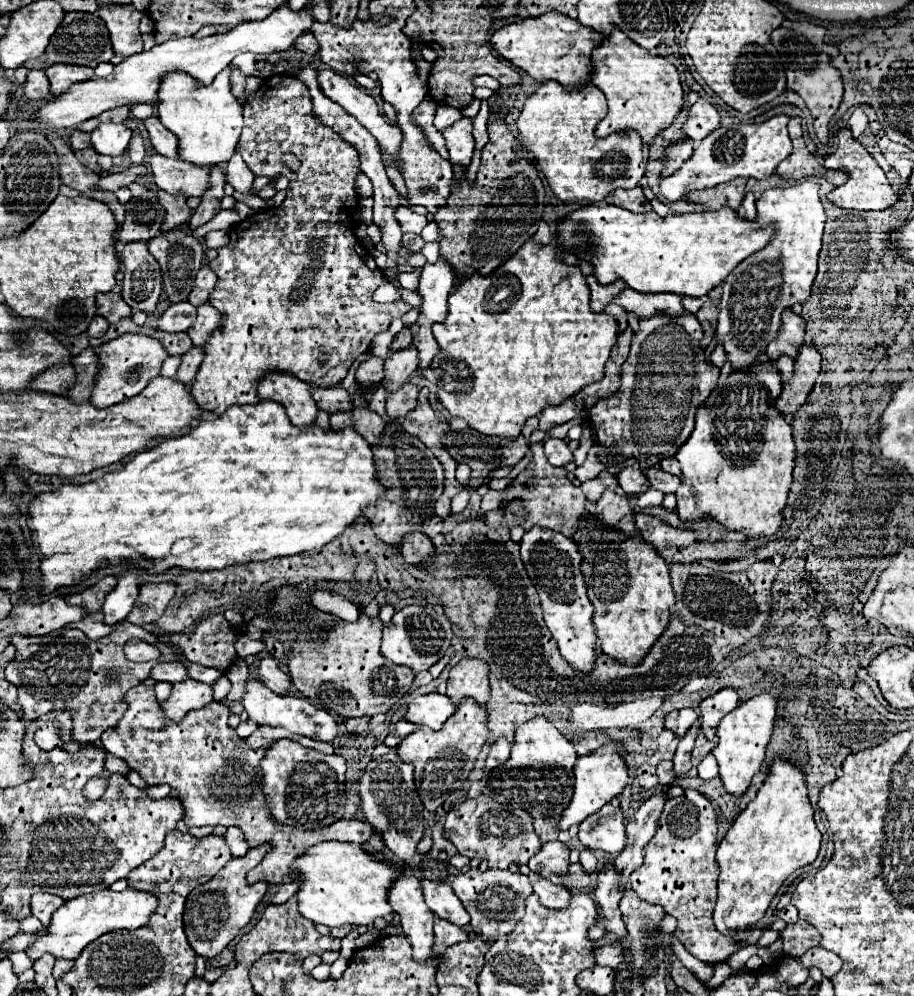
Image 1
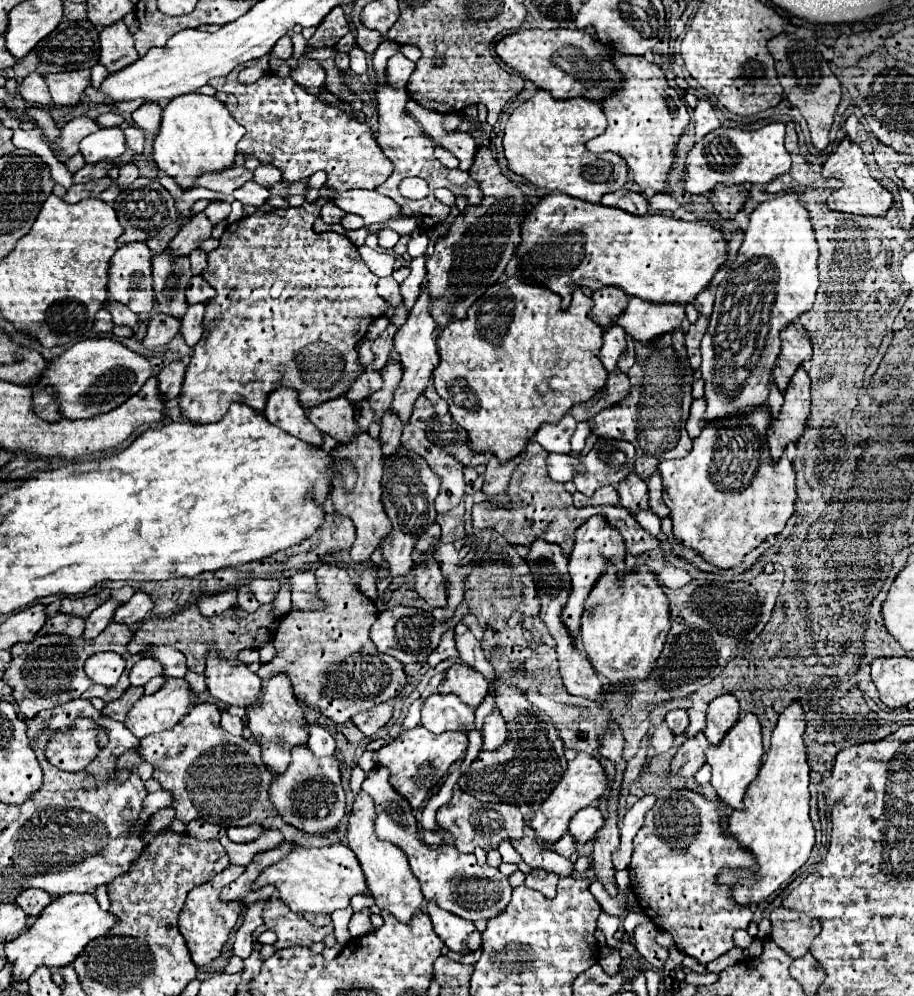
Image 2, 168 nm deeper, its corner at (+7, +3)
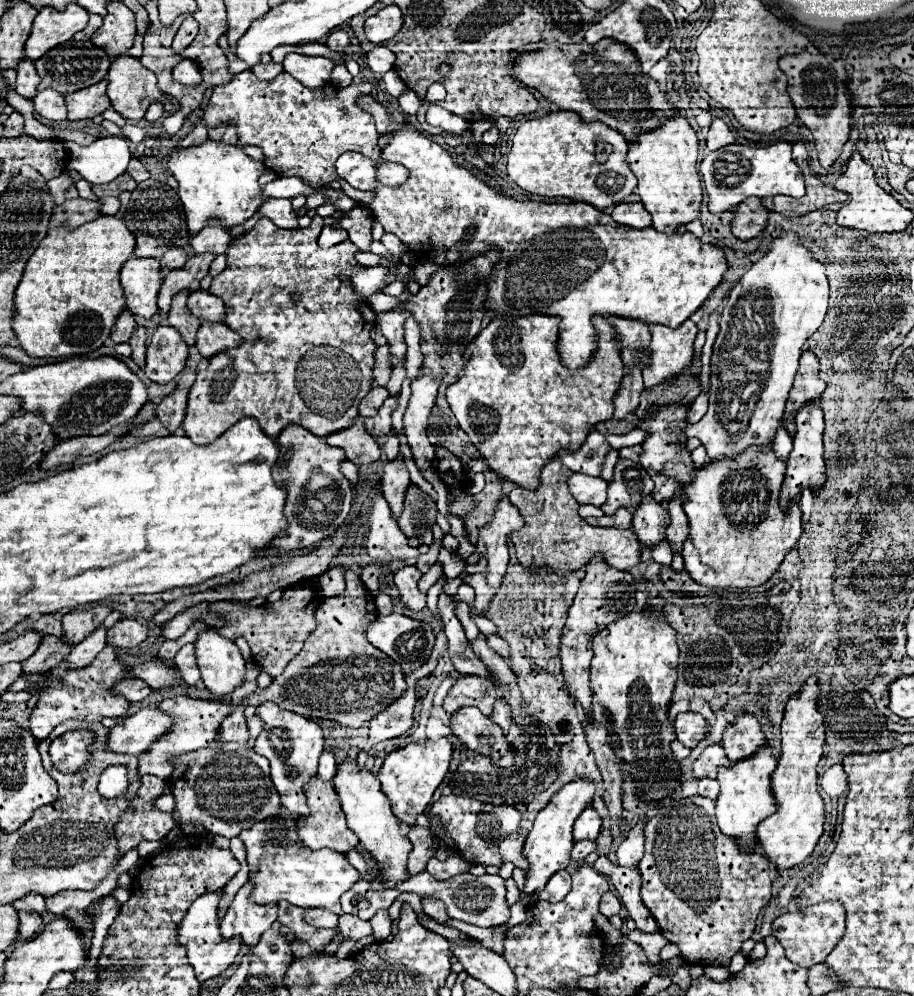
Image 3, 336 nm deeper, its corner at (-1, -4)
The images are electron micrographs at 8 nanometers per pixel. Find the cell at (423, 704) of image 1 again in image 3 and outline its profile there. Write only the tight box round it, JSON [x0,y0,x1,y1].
[452,708,514,768]

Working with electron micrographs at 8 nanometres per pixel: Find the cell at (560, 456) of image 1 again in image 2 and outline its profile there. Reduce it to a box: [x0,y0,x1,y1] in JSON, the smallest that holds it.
[546,453,582,483]

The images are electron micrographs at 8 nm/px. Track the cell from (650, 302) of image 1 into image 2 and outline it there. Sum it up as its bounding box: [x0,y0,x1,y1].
[618,297,684,343]

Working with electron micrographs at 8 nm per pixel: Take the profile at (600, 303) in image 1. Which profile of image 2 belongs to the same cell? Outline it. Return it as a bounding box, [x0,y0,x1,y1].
[590,287,626,327]

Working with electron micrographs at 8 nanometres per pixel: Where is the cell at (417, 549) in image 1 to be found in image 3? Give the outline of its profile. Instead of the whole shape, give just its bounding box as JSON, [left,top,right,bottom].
[438,594,490,678]

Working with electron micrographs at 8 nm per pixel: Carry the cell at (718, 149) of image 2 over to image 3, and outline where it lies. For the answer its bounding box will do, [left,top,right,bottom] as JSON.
[700,142,804,214]

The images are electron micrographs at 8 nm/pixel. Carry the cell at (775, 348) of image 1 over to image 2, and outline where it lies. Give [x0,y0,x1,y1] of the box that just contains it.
[772,325,812,391]

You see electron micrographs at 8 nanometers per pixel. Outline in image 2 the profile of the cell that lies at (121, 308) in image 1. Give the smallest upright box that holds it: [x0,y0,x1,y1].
[104,301,138,331]

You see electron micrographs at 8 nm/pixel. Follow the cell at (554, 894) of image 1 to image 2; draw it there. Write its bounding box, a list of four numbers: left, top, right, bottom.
[524,869,558,899]

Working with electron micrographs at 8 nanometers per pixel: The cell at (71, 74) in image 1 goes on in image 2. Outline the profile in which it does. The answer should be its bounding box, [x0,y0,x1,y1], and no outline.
[44,69,90,105]

